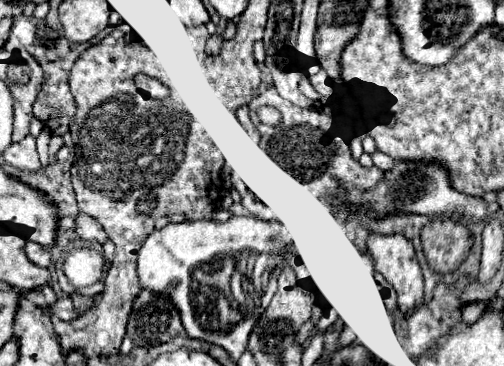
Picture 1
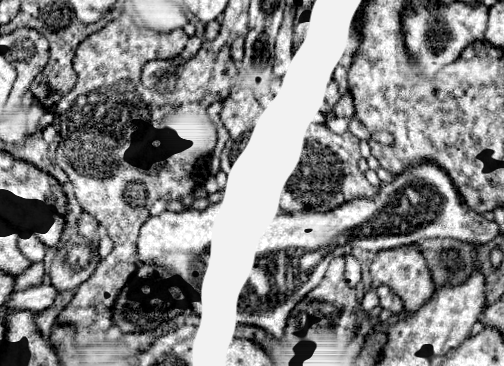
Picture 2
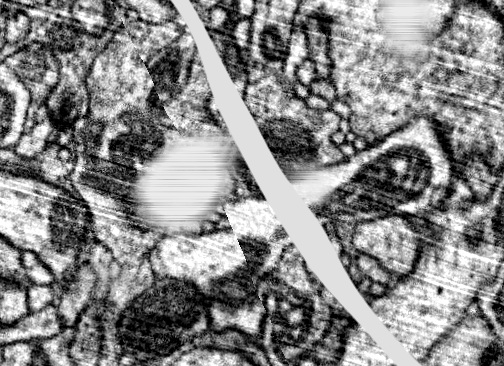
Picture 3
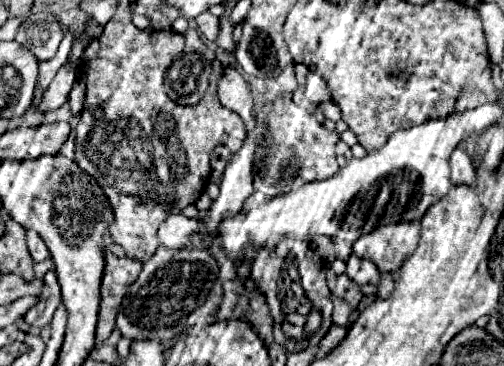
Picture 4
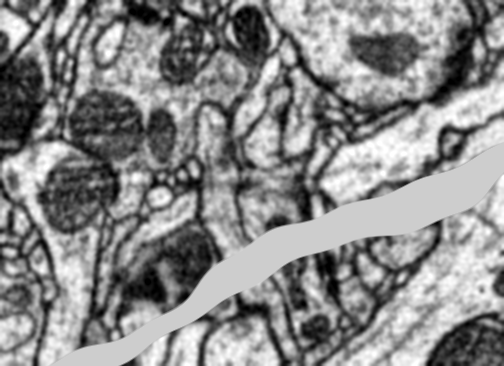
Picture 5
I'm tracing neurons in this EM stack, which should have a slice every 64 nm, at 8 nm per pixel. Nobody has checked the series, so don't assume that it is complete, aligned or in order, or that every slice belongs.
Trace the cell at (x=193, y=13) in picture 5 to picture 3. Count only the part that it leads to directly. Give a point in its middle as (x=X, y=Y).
(x=218, y=16)

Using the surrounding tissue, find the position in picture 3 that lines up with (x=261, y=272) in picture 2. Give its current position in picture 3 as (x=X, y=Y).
(x=235, y=283)

